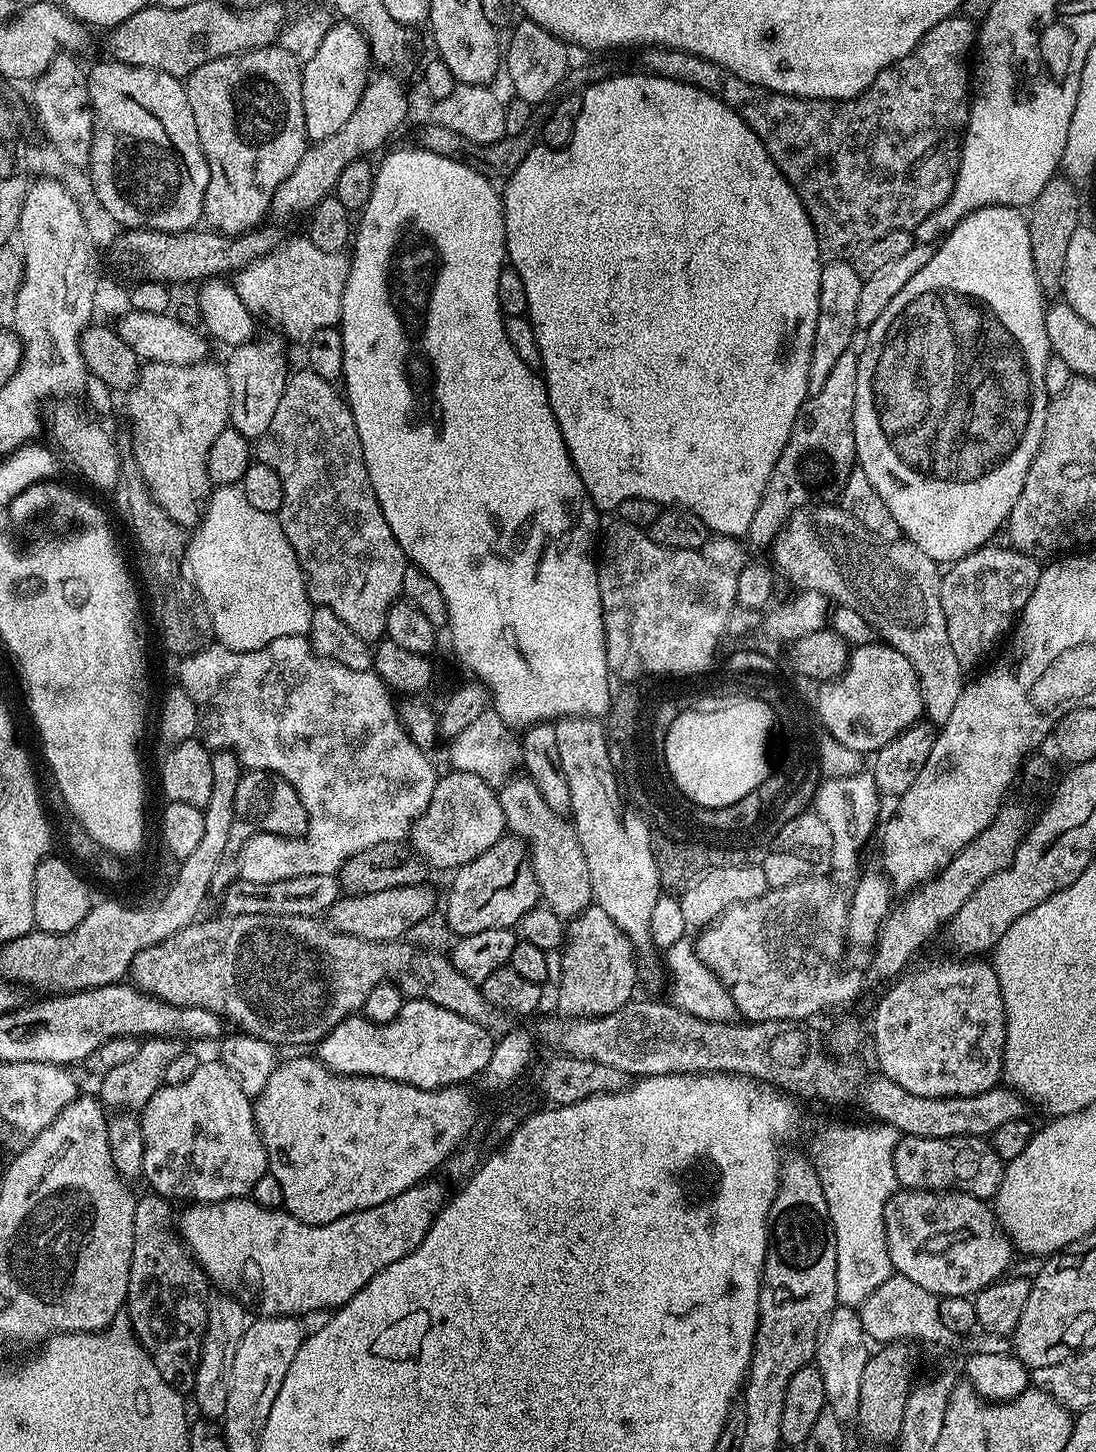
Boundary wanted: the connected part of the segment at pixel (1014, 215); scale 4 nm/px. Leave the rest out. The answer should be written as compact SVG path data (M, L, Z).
M990 206L976 208L962 219L935 245L930 262L898 290L894 302L878 314L878 322L866 329L868 336L864 340L864 352L859 353L858 390L854 398L854 446L856 447L856 464L870 478L874 490L886 502L890 514L898 522L901 533L912 541L918 550L930 554L930 558L941 566L951 565L961 560L966 554L985 547L996 531L1005 527L1018 494L1026 482L1026 474L1038 454L1038 446L1044 437L1048 401L1050 399L1044 375L1046 362L1050 355L1046 338L1044 309L1046 293L1034 274L1034 258L1030 254L1030 230L1025 213L1019 208Z

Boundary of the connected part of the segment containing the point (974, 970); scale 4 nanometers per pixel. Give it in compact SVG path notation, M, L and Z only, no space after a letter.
M955 958L956 960L936 960L925 968L909 967L887 985L884 997L876 1004L876 1013L872 1016L872 1048L876 1051L876 1064L879 1071L890 1082L898 1082L902 1090L918 1094L922 1098L946 1098L947 1096L973 1096L997 1087L1001 1083L1004 1070L1004 1039L1006 1038L1006 1018L1002 990L998 974L991 963L984 958Z

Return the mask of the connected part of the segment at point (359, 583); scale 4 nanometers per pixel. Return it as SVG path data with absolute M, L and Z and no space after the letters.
M307 370L293 371L282 390L282 398L278 401L278 410L274 410L274 419L271 420L270 426L266 426L266 434L262 434L260 439L255 441L254 456L259 463L270 466L270 470L274 470L274 474L278 474L278 478L282 478L284 497L278 519L298 562L302 566L308 599L312 601L313 605L334 610L334 614L338 614L338 618L342 618L342 622L346 622L346 626L350 626L350 630L354 630L354 634L358 634L358 638L369 642L379 642L385 639L386 614L390 614L390 606L401 599L402 574L410 567L410 561L405 556L402 546L398 546L398 538L394 538L390 526L386 523L386 514L382 514L382 506L378 506L374 486L370 486L370 474L366 474L366 462L362 458L362 446L358 438L358 426L354 426L354 414L348 409L348 401L338 391L337 385L331 380L318 378L318 374Z

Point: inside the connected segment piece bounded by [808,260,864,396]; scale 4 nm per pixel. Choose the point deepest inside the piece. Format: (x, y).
(840, 285)

